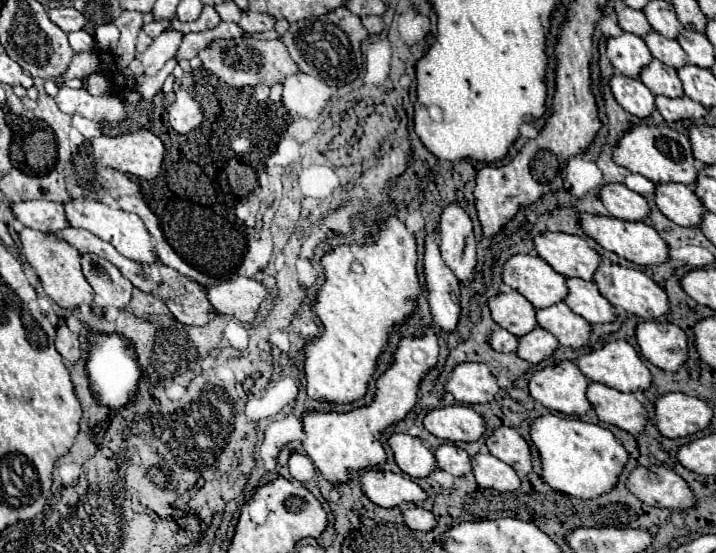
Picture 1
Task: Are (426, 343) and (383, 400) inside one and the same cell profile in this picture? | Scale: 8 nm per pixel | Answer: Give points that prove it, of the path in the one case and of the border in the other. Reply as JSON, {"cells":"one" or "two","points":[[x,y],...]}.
{"cells":"one","points":[[407,349]]}

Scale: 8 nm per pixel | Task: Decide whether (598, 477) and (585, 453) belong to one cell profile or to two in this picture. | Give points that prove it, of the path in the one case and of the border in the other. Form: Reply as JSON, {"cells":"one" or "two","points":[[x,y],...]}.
{"cells":"one","points":[[596,462]]}

